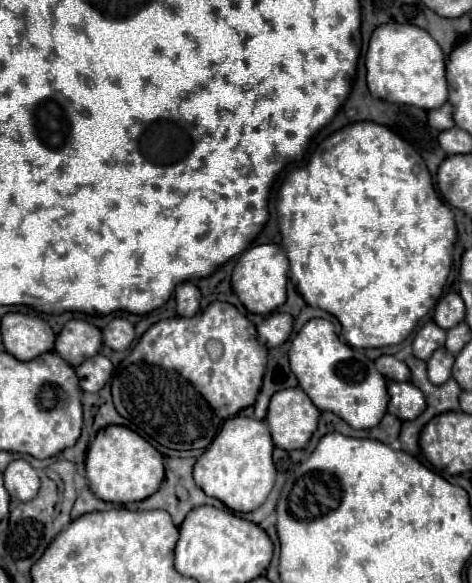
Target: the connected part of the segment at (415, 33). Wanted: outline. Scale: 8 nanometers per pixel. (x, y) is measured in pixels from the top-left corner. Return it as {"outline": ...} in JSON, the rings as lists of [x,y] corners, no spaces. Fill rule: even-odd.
{"outline":[[[385,23],[371,35],[367,57],[367,87],[373,97],[413,105],[425,111],[437,109],[447,101],[447,79],[445,79],[445,55],[435,39],[415,25]]]}

